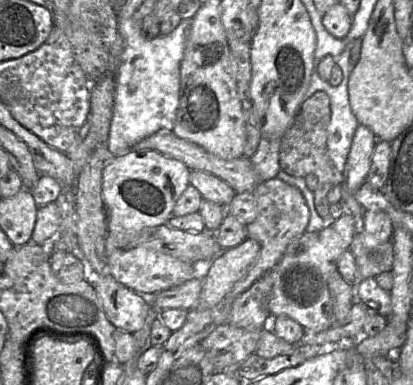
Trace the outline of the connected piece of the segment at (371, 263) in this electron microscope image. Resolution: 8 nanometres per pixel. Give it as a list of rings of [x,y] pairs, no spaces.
[[[358,230],[352,240],[349,250],[353,254],[356,262],[355,280],[352,285],[355,289],[356,285],[366,278],[376,278],[384,272],[391,272],[394,259],[394,248],[392,240],[380,241],[374,236]]]

